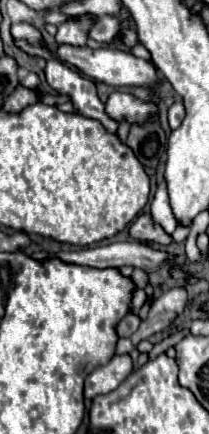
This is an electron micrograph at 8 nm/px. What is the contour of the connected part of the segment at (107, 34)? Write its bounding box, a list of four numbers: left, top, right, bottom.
[90,16,120,42]

